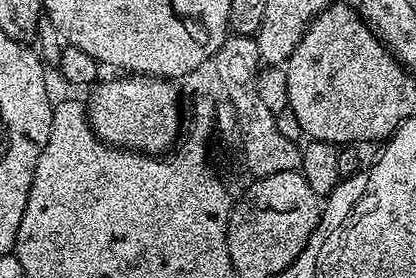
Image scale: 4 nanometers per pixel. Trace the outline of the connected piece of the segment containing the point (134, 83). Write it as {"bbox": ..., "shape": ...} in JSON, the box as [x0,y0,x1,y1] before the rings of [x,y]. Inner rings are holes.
{"bbox":[85,75,181,154],"shape":[[[115,75],[112,81],[100,80],[90,90],[90,93],[92,92],[91,102],[88,100],[85,105],[87,121],[91,124],[93,132],[106,145],[113,145],[117,149],[130,149],[133,153],[166,154],[181,137],[179,93],[175,90],[175,85],[174,80],[166,77],[144,77],[142,75]]]}

